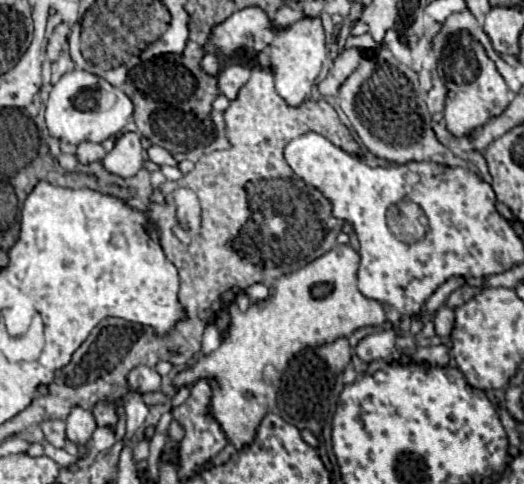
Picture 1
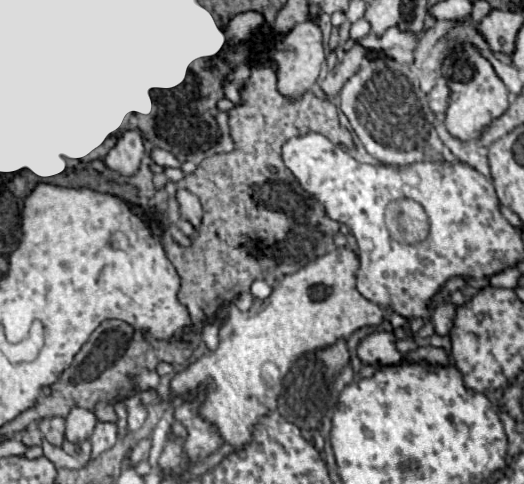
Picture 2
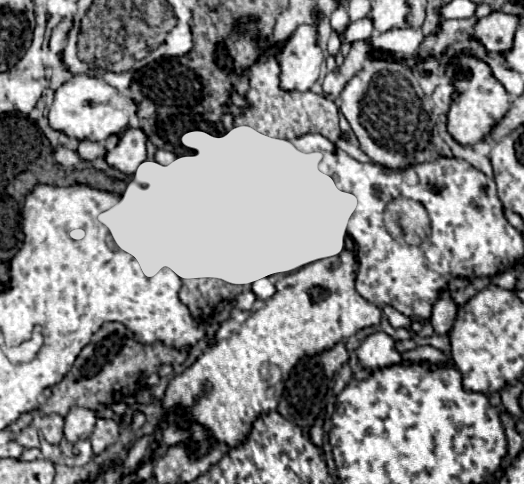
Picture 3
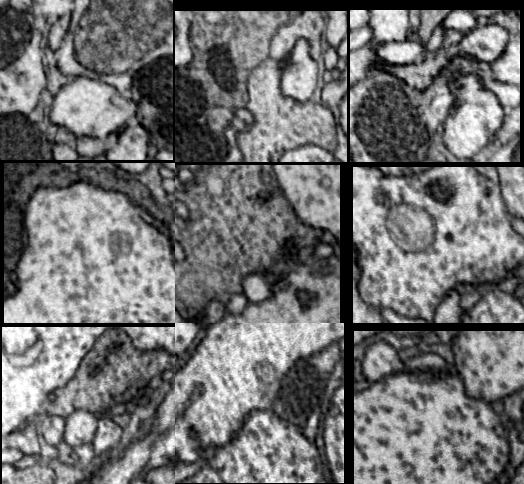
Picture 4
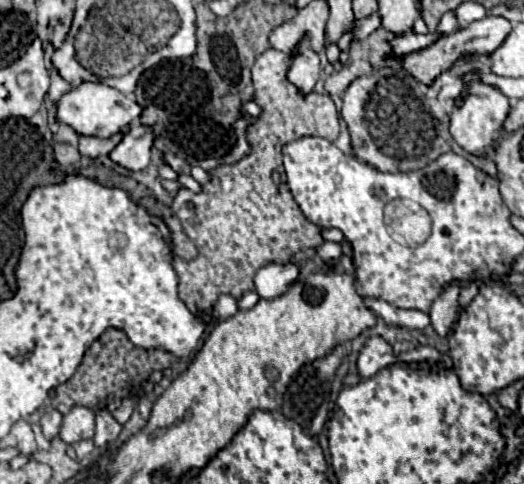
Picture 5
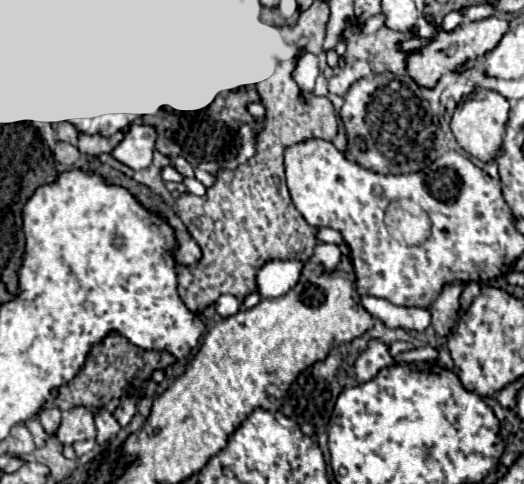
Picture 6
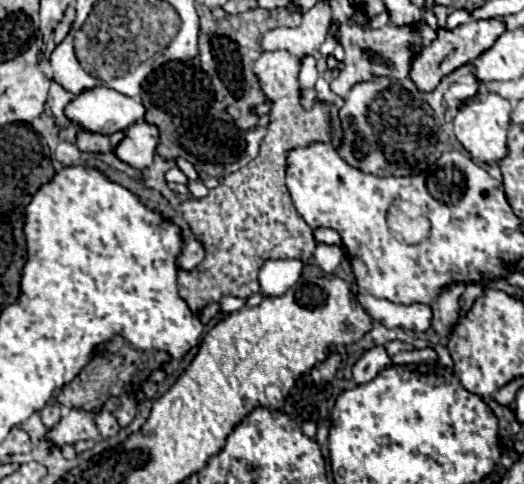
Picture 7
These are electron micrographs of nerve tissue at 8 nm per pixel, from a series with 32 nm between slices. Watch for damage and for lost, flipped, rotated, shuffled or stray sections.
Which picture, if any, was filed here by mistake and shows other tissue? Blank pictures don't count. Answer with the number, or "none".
none

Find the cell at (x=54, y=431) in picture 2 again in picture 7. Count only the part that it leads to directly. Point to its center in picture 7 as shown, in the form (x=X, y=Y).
(x=51, y=415)

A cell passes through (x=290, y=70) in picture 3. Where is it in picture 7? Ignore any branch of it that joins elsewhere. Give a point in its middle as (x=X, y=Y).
(x=308, y=72)

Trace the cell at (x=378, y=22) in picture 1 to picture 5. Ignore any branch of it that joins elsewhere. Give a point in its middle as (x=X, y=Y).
(x=397, y=5)

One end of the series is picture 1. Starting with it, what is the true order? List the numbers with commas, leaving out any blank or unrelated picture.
1, 2, 3, 4, 5, 6, 7

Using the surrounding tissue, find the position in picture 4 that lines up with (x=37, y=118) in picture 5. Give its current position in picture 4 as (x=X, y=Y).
(x=35, y=117)

